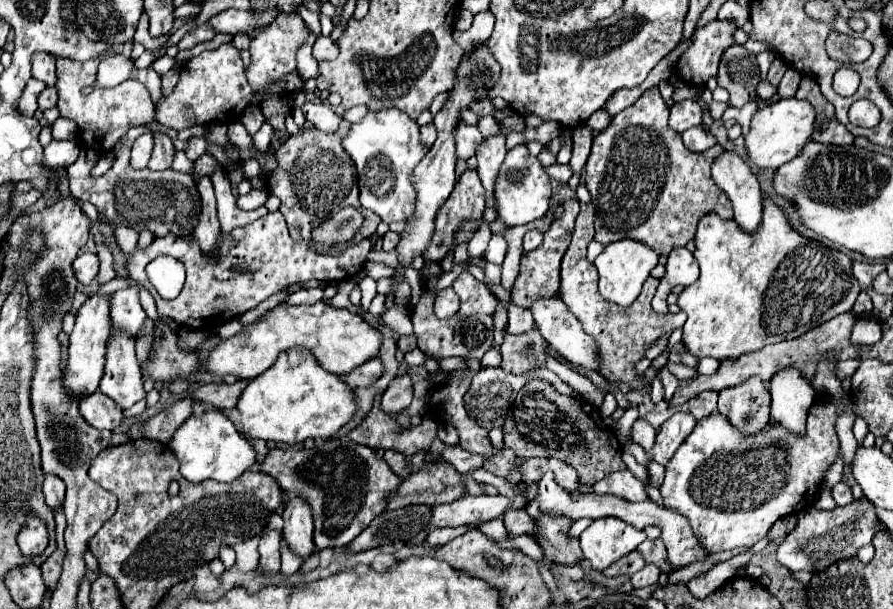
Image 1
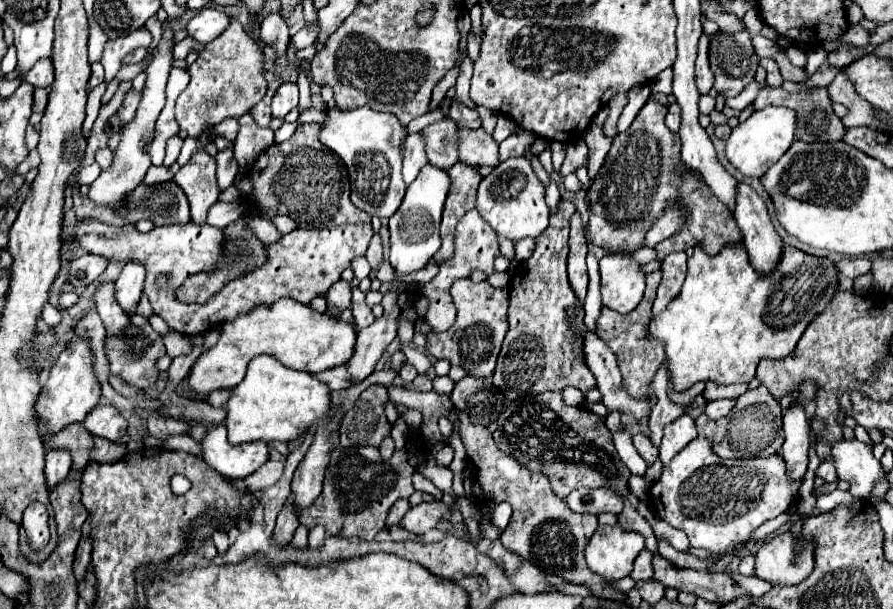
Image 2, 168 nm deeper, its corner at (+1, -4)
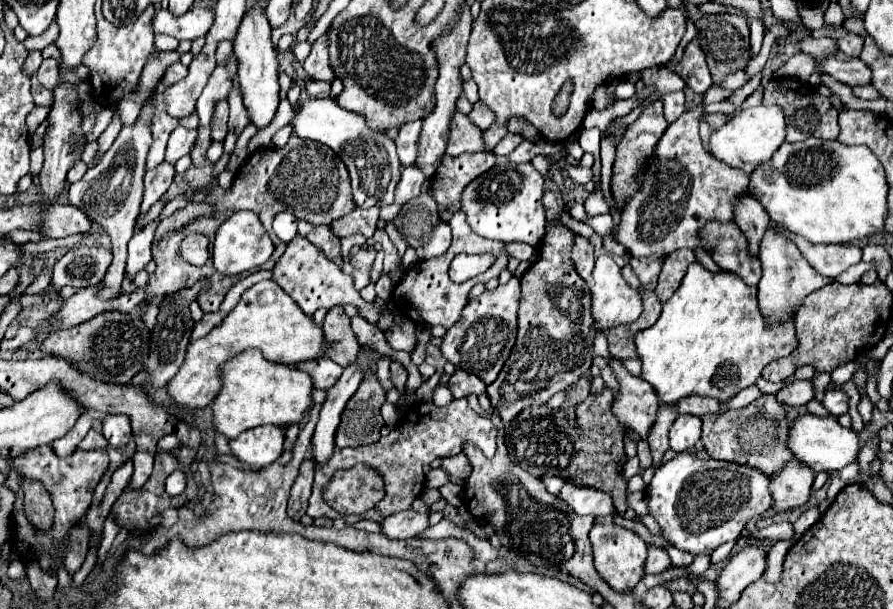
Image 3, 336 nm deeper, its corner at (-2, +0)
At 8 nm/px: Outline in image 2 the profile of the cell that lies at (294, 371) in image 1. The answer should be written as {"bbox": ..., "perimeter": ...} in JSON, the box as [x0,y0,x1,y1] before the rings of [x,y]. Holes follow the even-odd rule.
{"bbox":[224,355,330,445],"perimeter":[[[258,355],[256,359],[252,359],[252,363],[248,363],[248,371],[246,377],[242,379],[240,385],[236,385],[236,389],[232,389],[232,395],[226,403],[226,419],[224,425],[228,429],[228,441],[232,445],[238,443],[246,443],[246,441],[292,441],[298,439],[312,423],[316,423],[318,419],[326,417],[330,411],[330,397],[328,397],[330,389],[320,383],[318,379],[314,379],[310,373],[306,371],[292,371],[284,365],[278,363],[276,357],[272,355]]]}

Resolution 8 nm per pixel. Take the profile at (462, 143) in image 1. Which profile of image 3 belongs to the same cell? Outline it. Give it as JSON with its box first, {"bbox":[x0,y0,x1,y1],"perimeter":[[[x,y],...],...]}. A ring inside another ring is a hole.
{"bbox":[395,119,423,165],"perimeter":[[[417,119],[417,121],[405,123],[405,125],[399,129],[399,135],[397,135],[395,143],[397,143],[397,155],[399,155],[401,165],[411,165],[411,163],[415,163],[417,153],[419,153],[421,127],[423,127],[423,121]]]}

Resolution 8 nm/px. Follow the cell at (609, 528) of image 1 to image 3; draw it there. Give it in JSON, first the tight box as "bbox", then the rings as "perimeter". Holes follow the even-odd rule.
{"bbox":[589,521,647,591],"perimeter":[[[607,521],[595,525],[589,533],[589,539],[593,545],[595,569],[615,591],[629,591],[641,581],[643,563],[647,559],[647,543],[635,531],[619,527],[613,521]]]}

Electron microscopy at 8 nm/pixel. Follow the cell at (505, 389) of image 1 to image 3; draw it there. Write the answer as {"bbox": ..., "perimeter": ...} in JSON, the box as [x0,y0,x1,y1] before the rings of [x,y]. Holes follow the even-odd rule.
{"bbox":[449,369,487,399],"perimeter":[[[457,369],[449,379],[449,389],[451,389],[453,397],[459,399],[459,397],[467,397],[471,393],[481,395],[481,393],[485,393],[487,385],[477,375],[471,375],[471,373],[463,371],[463,369]]]}

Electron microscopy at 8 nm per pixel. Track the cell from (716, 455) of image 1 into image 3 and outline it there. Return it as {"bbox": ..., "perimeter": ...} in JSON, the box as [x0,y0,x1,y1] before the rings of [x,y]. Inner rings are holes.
{"bbox":[647,449,775,555],"perimeter":[[[705,449],[685,451],[655,471],[647,487],[647,501],[649,501],[647,505],[673,547],[687,551],[691,555],[711,555],[719,545],[727,541],[735,541],[743,533],[751,517],[761,515],[775,505],[775,499],[769,491],[771,481],[773,481],[771,475],[765,475],[755,467],[747,467],[731,461],[715,461],[707,455]]]}

